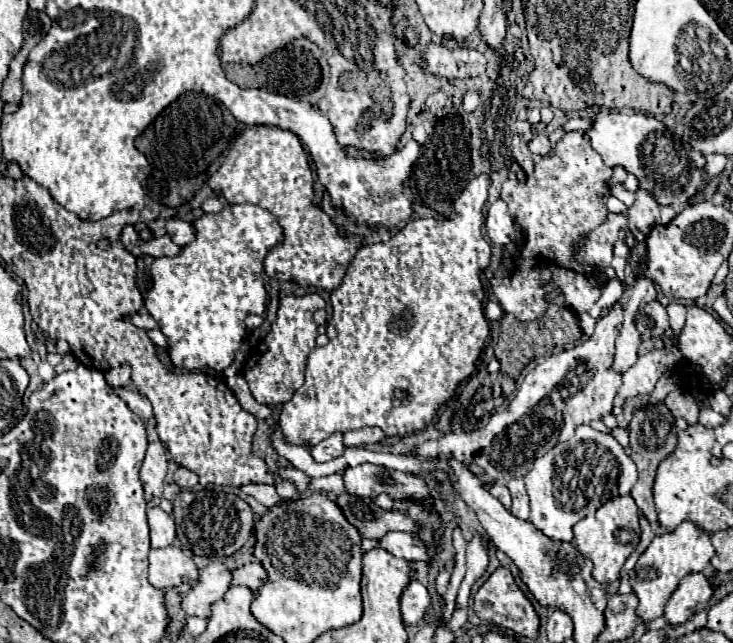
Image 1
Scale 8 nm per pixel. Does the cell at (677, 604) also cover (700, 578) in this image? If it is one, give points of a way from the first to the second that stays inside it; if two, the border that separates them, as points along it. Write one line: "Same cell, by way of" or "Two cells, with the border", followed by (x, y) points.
Same cell, by way of (685, 602), (685, 594)

